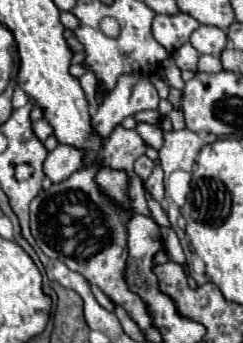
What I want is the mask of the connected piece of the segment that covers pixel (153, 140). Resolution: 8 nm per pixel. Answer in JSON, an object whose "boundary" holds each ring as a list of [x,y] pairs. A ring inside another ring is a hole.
{"boundary":[[[139,122],[135,130],[137,130],[137,134],[145,140],[147,146],[159,150],[159,124],[145,124],[145,122]]]}

